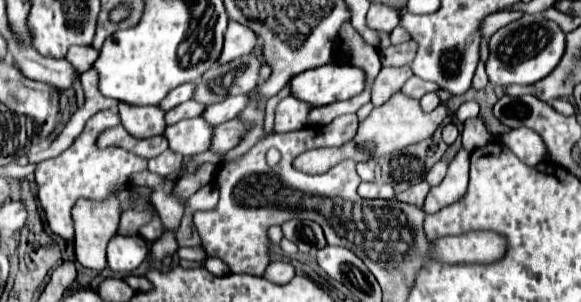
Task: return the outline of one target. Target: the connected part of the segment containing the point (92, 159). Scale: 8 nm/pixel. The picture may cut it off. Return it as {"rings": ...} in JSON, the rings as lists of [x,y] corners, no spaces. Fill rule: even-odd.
{"rings":[[[101,110],[87,122],[81,136],[77,136],[77,140],[73,142],[73,146],[69,146],[57,158],[51,158],[51,160],[43,162],[43,172],[41,172],[41,164],[37,164],[37,170],[35,170],[35,182],[39,186],[37,198],[39,198],[39,204],[45,212],[45,220],[55,234],[59,234],[61,238],[65,238],[69,242],[75,236],[73,220],[69,220],[69,210],[79,196],[93,198],[93,200],[103,200],[109,192],[117,190],[121,206],[127,210],[127,198],[131,194],[131,188],[119,188],[119,186],[125,186],[133,172],[147,170],[147,160],[141,160],[139,156],[135,156],[135,166],[133,166],[133,154],[131,154],[131,160],[129,160],[129,152],[125,152],[117,146],[97,148],[99,134],[107,128],[115,128],[117,124],[119,124],[119,114],[117,112]]]}

